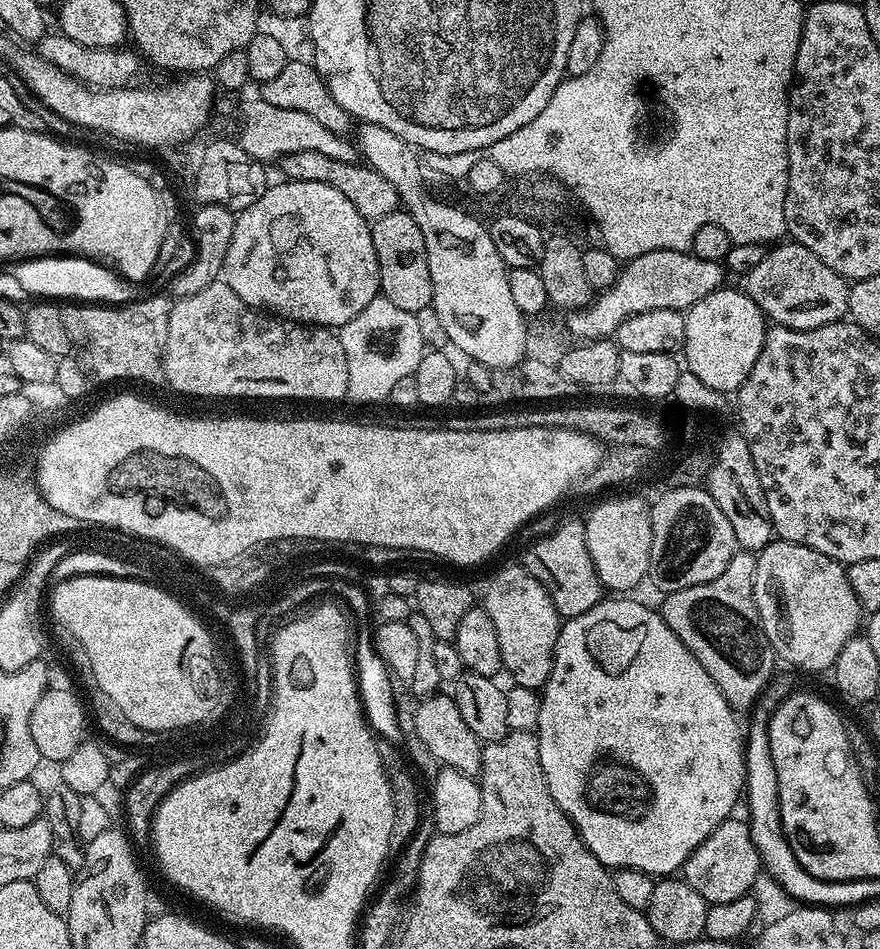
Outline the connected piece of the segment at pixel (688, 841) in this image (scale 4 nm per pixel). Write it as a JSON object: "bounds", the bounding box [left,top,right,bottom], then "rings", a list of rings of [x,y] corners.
{"bounds":[536,598,746,878],"rings":[[[605,598],[601,600],[598,606],[594,606],[590,610],[586,610],[586,614],[578,614],[571,618],[565,619],[560,626],[558,634],[558,642],[556,643],[556,653],[554,654],[554,662],[552,663],[552,673],[550,678],[544,684],[542,695],[540,696],[540,713],[538,714],[538,726],[536,732],[540,741],[540,761],[542,762],[542,770],[544,771],[544,781],[548,783],[550,794],[554,798],[554,802],[558,802],[558,806],[564,811],[576,825],[581,838],[584,839],[584,845],[590,850],[590,854],[594,854],[594,858],[598,858],[598,862],[602,862],[605,868],[609,870],[619,870],[622,868],[633,868],[639,872],[646,872],[653,878],[668,878],[673,874],[679,873],[684,867],[684,863],[690,858],[690,854],[702,842],[706,842],[706,838],[710,838],[710,834],[718,827],[723,820],[729,819],[733,815],[732,812],[736,808],[736,803],[741,803],[742,793],[746,788],[746,773],[744,770],[744,749],[746,747],[746,736],[742,731],[742,724],[736,721],[737,713],[734,711],[728,699],[722,694],[722,690],[718,690],[718,686],[714,686],[714,678],[710,678],[710,674],[706,674],[706,670],[702,670],[702,662],[698,662],[698,658],[694,658],[694,654],[690,654],[690,650],[686,650],[686,646],[682,646],[682,642],[678,638],[678,634],[674,634],[674,630],[670,630],[670,626],[666,626],[666,622],[661,618],[659,611],[655,607],[647,608],[644,604],[639,604],[636,600],[628,600],[632,598]]]}

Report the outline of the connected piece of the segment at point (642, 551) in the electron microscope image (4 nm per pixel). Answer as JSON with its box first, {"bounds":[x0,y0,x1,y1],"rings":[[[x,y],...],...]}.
{"bounds":[583,496,652,594],"rings":[[[620,496],[617,500],[604,500],[583,521],[586,546],[605,589],[616,594],[628,594],[631,588],[645,583],[650,566],[652,545],[652,517],[649,505],[636,496]]]}

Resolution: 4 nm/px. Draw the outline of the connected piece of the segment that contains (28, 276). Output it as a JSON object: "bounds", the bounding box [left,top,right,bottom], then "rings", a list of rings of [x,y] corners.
{"bounds":[11,257,136,306],"rings":[[[33,257],[17,261],[11,269],[11,274],[16,277],[29,297],[42,300],[66,298],[65,300],[76,302],[122,306],[129,303],[136,294],[131,281],[125,280],[111,267],[89,257]]]}

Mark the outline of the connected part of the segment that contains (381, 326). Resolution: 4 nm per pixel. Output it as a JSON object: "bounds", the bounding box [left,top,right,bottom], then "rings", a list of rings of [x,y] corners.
{"bounds":[338,294,426,404],"rings":[[[378,294],[374,298],[374,302],[370,302],[370,306],[366,306],[366,310],[362,310],[362,314],[358,314],[358,318],[350,318],[350,322],[342,325],[338,330],[338,335],[342,342],[342,350],[346,350],[347,399],[349,401],[357,400],[360,404],[376,404],[379,400],[387,401],[393,387],[402,378],[413,376],[418,370],[418,362],[422,362],[426,351],[422,333],[418,330],[416,313],[394,306],[394,302],[390,302],[382,294]]]}

